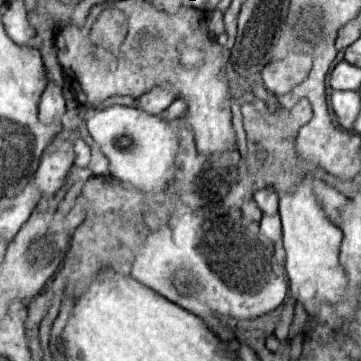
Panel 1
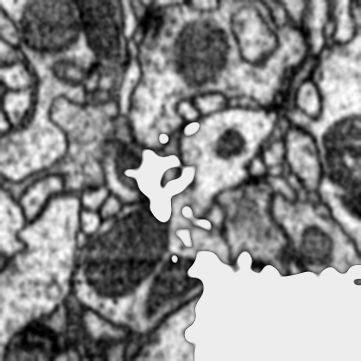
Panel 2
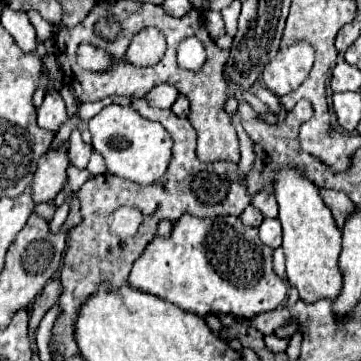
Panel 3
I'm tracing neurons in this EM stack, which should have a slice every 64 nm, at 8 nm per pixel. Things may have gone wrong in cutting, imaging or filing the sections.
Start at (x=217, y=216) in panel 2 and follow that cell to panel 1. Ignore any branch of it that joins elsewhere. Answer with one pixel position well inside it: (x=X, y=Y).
(x=157, y=218)

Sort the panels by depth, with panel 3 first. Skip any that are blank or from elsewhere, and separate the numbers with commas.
3, 1, 2

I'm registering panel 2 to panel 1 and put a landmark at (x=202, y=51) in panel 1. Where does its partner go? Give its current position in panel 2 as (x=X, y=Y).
(x=158, y=51)

